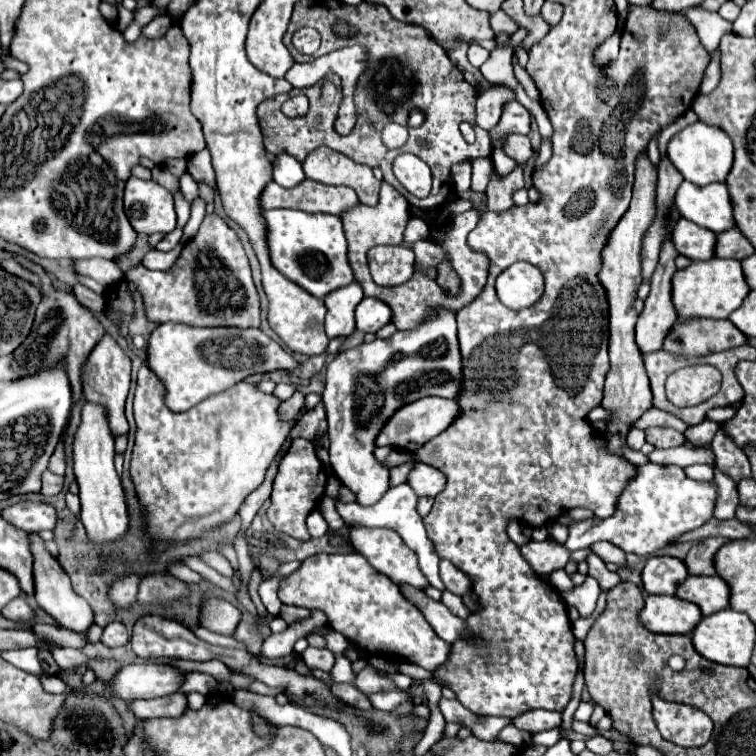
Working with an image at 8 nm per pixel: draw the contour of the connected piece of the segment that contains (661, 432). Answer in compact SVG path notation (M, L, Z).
M647 428L645 440L651 442L655 448L671 448L685 444L685 436L673 428Z

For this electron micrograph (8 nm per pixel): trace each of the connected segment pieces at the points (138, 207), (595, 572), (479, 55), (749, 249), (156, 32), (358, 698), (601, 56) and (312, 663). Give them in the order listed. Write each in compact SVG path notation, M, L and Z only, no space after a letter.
M131 176L125 186L125 214L139 234L171 232L175 228L173 194L153 180Z
M589 554L589 556L585 558L585 562L587 562L587 566L589 566L589 576L593 576L593 578L601 584L601 590L611 590L611 588L619 582L617 572L609 572L599 556Z
M469 46L467 58L469 58L469 62L471 62L475 68L479 68L479 66L489 58L489 52L487 52L483 46Z
M731 228L725 230L717 236L717 244L715 244L715 258L735 258L735 260L743 260L747 256L751 256L755 252L755 248L751 246L751 242L741 234L739 228Z
M157 16L143 28L143 36L145 38L163 38L167 34L167 30L171 28L171 24L173 24L173 20L169 16Z
M333 684L333 686L331 686L331 692L333 692L339 700L343 700L345 704L351 704L351 706L355 706L355 708L359 708L359 710L371 710L371 708L373 708L369 696L365 696L363 692L359 692L359 690L357 690L355 686L351 686L351 684Z
M615 32L603 44L597 46L597 50L595 50L595 64L601 68L609 60L615 60L617 54L619 54L619 32Z
M307 646L307 650L301 652L301 660L311 670L315 670L315 668L331 670L335 664L335 658L327 648L313 648L313 646Z

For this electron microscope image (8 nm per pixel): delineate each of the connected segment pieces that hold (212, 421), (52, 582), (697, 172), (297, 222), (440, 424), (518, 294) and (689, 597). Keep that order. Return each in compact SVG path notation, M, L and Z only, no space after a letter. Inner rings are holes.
M143 364L133 404L137 434L131 478L139 502L149 514L149 534L163 540L161 548L173 540L201 536L203 530L212 530L231 520L246 497L262 484L269 462L293 424L307 410L303 406L295 418L283 420L279 414L283 402L249 382L239 382L181 414L163 406L163 394L161 382Z
M29 534L31 536L31 550L35 554L35 600L37 604L63 628L69 628L73 632L85 634L89 630L89 626L93 626L93 610L91 606L85 602L85 598L81 598L73 586L69 576L65 574L65 570L61 568L61 564L57 562L55 556L51 556L45 546L43 540L37 534Z
M703 122L689 124L681 132L677 132L667 144L667 156L673 162L673 166L683 174L683 178L689 182L695 182L697 186L725 182L733 166L731 164L731 140L727 138L727 134L721 134L719 128L707 126Z
M265 210L263 218L267 224L267 250L271 264L285 278L317 298L353 282L353 272L347 262L347 240L339 218L301 210Z
M421 398L419 402L411 402L387 422L383 428L383 434L379 434L377 446L395 446L395 448L407 448L407 446L423 446L443 430L447 430L455 418L463 414L461 406L455 400L445 400L445 398Z
M517 262L509 266L497 278L497 296L511 310L521 310L535 304L541 294L543 276L535 266L527 262Z
M687 576L677 586L675 596L697 604L703 616L729 606L729 586L717 576Z

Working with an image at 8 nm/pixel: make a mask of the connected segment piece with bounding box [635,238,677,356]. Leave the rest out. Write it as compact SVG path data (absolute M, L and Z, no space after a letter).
M667 238L667 242L663 244L663 250L661 250L661 260L659 260L659 266L651 278L651 292L645 300L645 306L643 306L643 312L639 314L637 318L637 328L635 328L635 340L637 340L637 346L639 346L639 352L643 356L655 352L655 350L661 350L661 344L663 344L663 338L667 334L667 330L673 326L675 322L675 308L673 308L673 302L671 302L671 276L673 272L677 270L675 268L675 258L677 258L677 252L673 250L671 246L671 240Z

